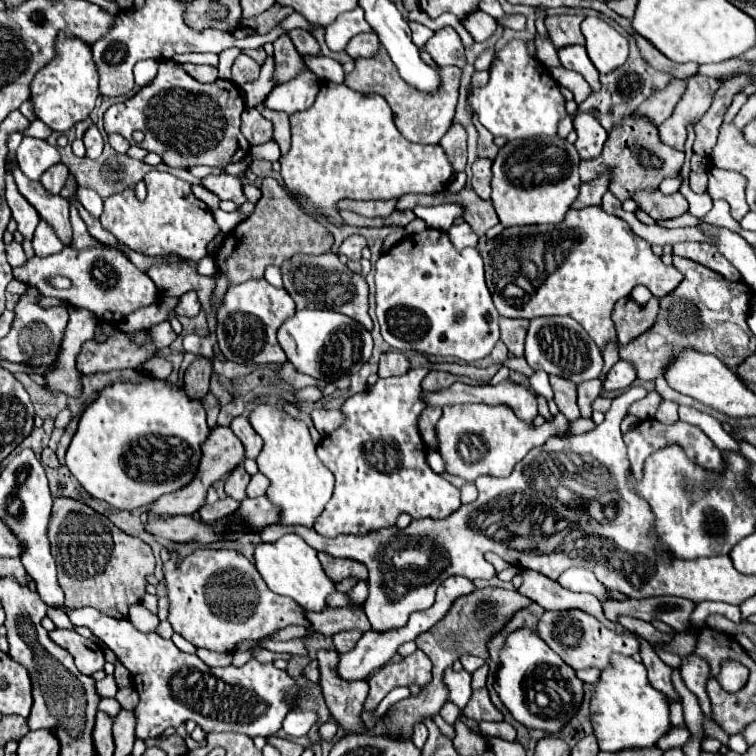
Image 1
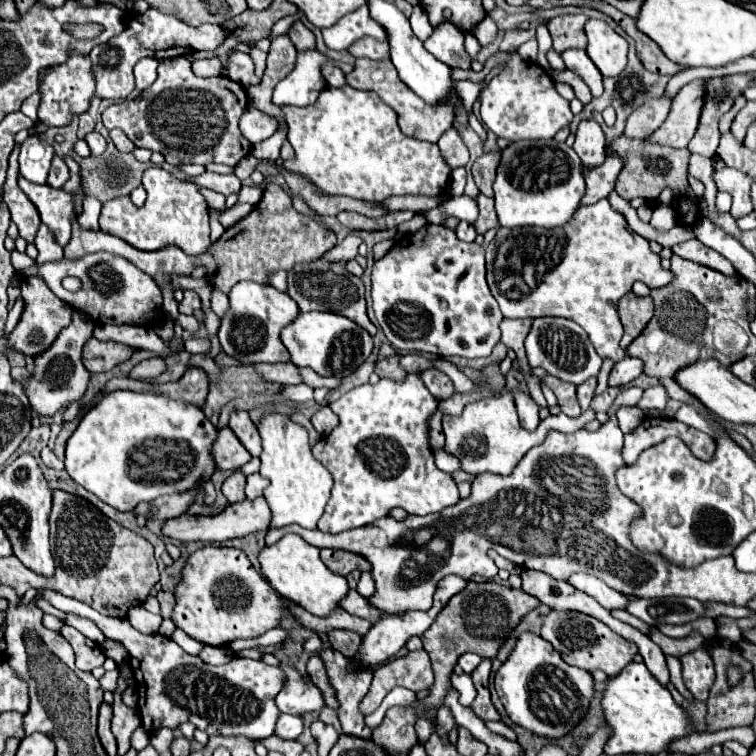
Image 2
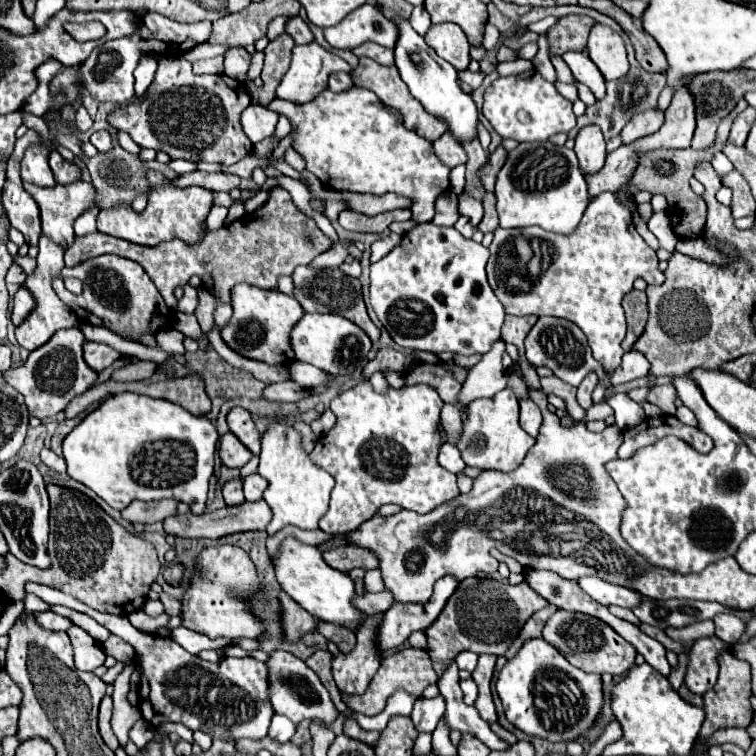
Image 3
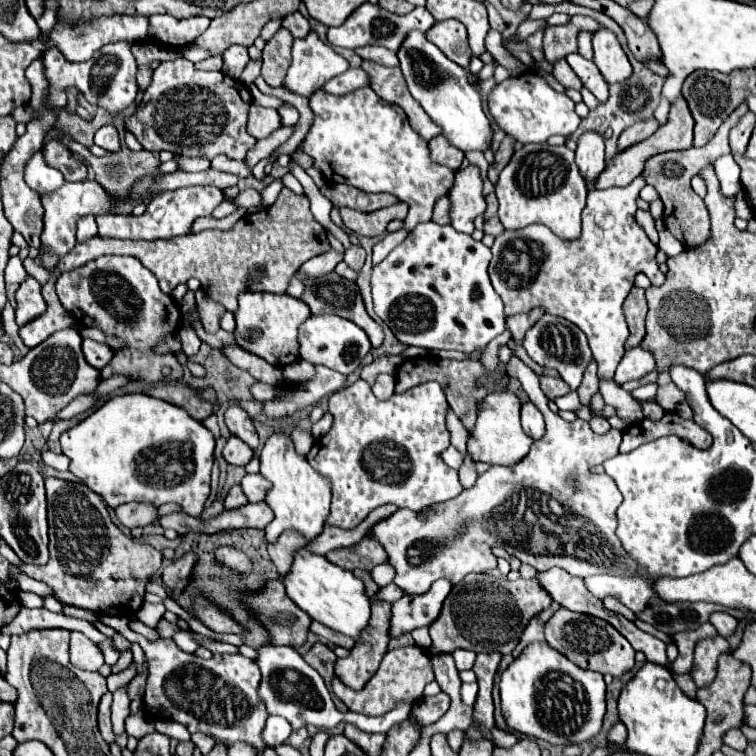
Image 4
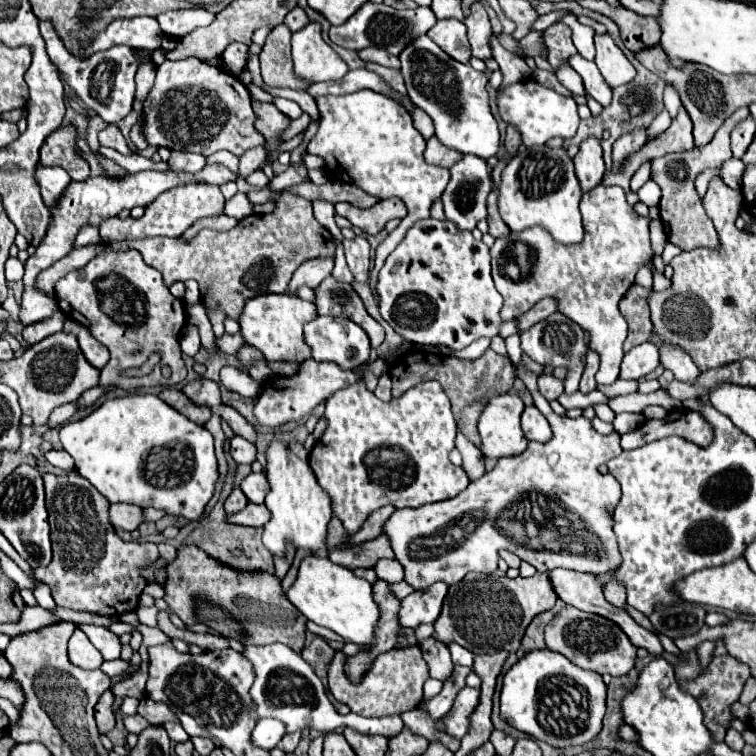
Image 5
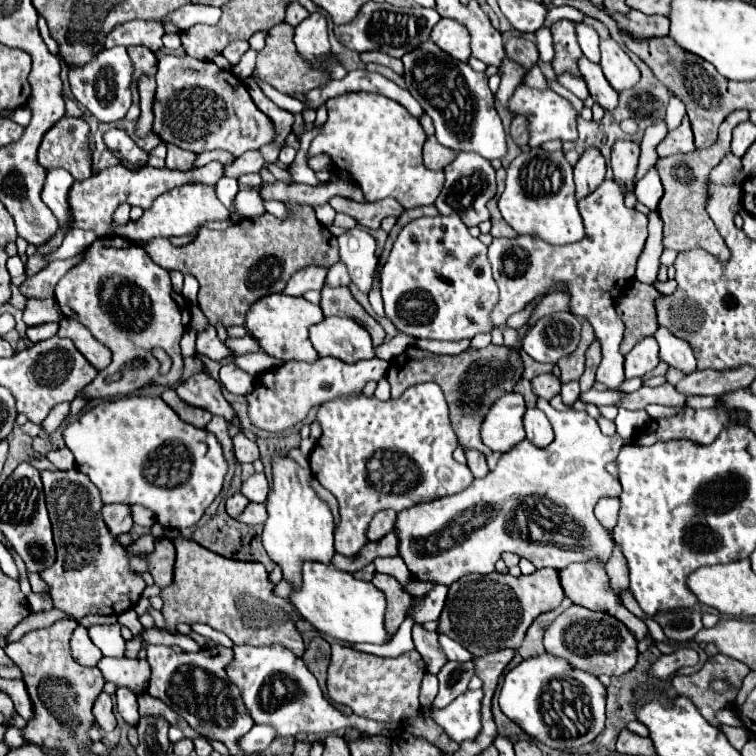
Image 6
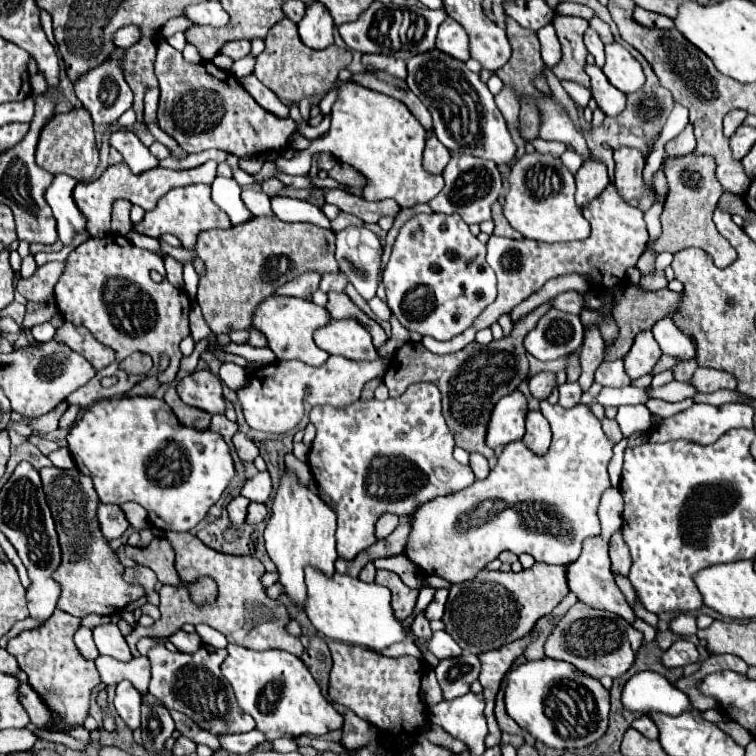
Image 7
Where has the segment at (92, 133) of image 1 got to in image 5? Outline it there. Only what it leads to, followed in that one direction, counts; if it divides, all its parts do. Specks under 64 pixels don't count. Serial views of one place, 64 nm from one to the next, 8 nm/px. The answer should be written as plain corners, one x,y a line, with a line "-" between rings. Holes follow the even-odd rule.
108,126
104,128
100,134
98,134
98,140
102,146
108,146
108,148
114,148
118,150
120,154
126,154
126,156
134,156
136,152
128,146
128,142
124,140
122,132
116,128
116,126

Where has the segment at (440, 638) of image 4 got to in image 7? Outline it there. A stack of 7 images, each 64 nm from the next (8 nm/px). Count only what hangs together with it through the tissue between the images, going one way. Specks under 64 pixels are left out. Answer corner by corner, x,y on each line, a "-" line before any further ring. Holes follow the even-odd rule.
536,562
532,568
524,568
520,572
478,572
474,582
466,580
454,584
442,618
446,632
464,652
472,654
502,648
504,644
526,636
534,628
536,620
550,614
568,594
566,570
566,564
552,566

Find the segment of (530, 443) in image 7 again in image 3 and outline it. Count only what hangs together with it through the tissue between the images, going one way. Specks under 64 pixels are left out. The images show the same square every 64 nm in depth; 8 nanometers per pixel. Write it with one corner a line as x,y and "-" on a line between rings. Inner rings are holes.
530,398
520,400
520,425
530,436
538,436
538,430
542,426
542,414

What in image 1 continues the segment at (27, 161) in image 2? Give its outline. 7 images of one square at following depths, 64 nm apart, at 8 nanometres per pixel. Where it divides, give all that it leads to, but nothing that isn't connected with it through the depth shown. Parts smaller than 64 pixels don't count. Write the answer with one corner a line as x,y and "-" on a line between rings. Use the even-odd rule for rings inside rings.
26,136
16,150
16,160
18,160
18,168
24,172
24,176
38,182
52,164
60,162
60,154
46,140

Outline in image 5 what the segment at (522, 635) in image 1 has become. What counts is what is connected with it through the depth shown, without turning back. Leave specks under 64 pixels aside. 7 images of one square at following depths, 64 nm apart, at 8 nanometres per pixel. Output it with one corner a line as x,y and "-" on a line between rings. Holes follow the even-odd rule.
544,648
520,658
506,674
500,694
500,716
514,726
554,748
582,746
602,730
606,706
606,684
596,672
574,666
568,658
-
560,706
570,708
570,718
564,720

